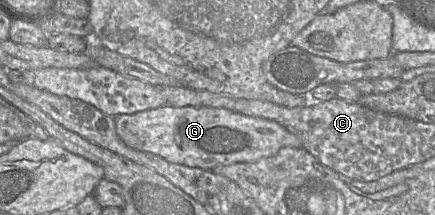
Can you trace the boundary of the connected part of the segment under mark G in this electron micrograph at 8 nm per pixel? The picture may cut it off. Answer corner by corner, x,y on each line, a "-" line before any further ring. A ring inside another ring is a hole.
159,107
114,117
116,133
131,149
175,164
209,169
235,163
251,163
274,156
284,147
302,147
300,139
278,123
248,117
224,108

